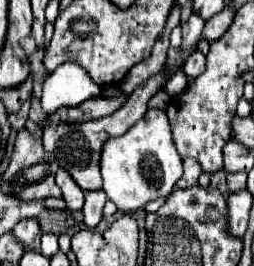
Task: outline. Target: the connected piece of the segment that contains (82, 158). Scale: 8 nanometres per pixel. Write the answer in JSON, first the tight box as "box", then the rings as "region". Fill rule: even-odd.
{"box":[43,71,163,189],"region":[[[163,71],[155,77],[151,77],[149,81],[145,81],[141,87],[137,87],[133,91],[133,95],[127,97],[127,101],[123,103],[123,107],[119,107],[113,115],[103,117],[103,119],[95,119],[95,121],[85,121],[83,125],[71,123],[71,125],[47,125],[43,129],[43,147],[47,149],[47,153],[51,153],[57,161],[59,167],[67,169],[71,173],[71,177],[75,179],[75,183],[81,189],[101,189],[101,173],[99,173],[99,153],[103,147],[103,141],[109,137],[119,137],[123,133],[127,133],[147,111],[147,101],[157,93],[159,85],[163,83]]]}

